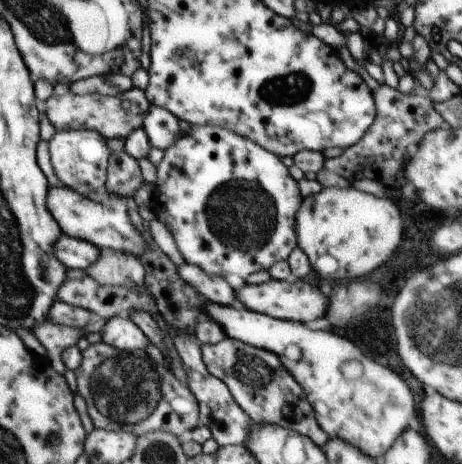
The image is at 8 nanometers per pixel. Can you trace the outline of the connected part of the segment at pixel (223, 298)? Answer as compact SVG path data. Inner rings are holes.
M186 263L176 266L179 278L189 283L198 292L201 298L213 304L223 306L238 305L235 300L234 290L227 285L223 277L207 274L198 266Z

